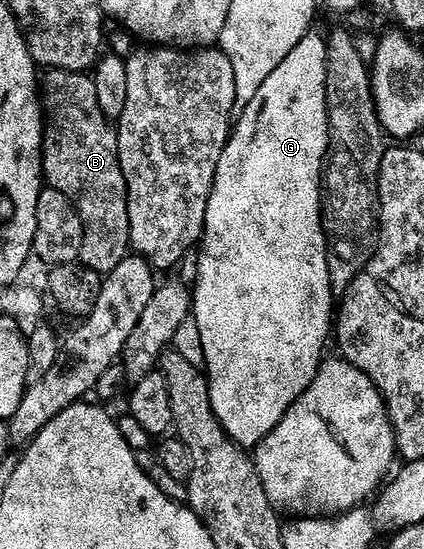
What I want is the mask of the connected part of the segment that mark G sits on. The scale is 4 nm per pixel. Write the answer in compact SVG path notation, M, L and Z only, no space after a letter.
M310 33L287 53L283 65L259 85L259 93L251 97L251 105L240 112L229 137L229 144L223 149L223 157L219 157L219 169L215 173L215 185L207 205L205 218L205 234L199 244L201 256L197 259L197 288L192 288L193 309L191 315L199 323L200 336L203 339L203 351L206 361L203 370L209 381L211 405L215 417L219 417L219 425L234 439L240 447L255 449L283 421L287 409L295 405L295 401L311 385L311 381L320 369L323 356L326 354L325 342L330 342L331 328L335 323L335 296L329 272L329 245L325 238L323 222L323 172L329 153L329 110L327 109L327 53L329 45L326 36Z

